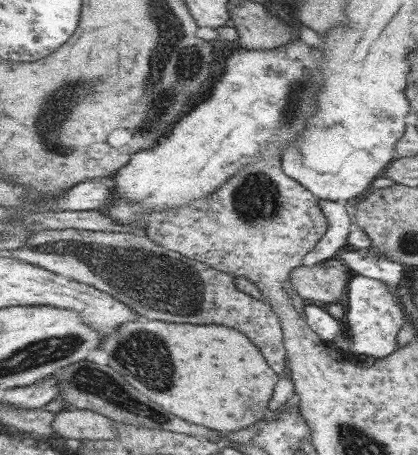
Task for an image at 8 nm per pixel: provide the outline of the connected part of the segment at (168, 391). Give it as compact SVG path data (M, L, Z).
M147 319L128 321L106 337L103 348L108 354L108 364L143 395L173 411L185 421L205 425L220 432L237 431L259 421L269 405L273 387L277 383L277 375L267 367L257 347L253 347L253 343L245 335L223 325L179 325Z

